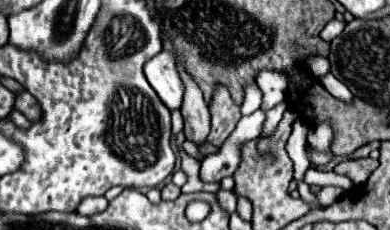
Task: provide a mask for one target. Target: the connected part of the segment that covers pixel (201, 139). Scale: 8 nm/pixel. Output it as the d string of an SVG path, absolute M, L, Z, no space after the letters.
M178 64L178 72L180 72L182 82L186 86L184 104L180 108L180 112L184 116L184 136L186 136L186 140L192 140L196 146L202 146L202 144L206 144L206 138L208 138L208 132L210 132L208 104L204 102L200 88L188 76L184 66Z

